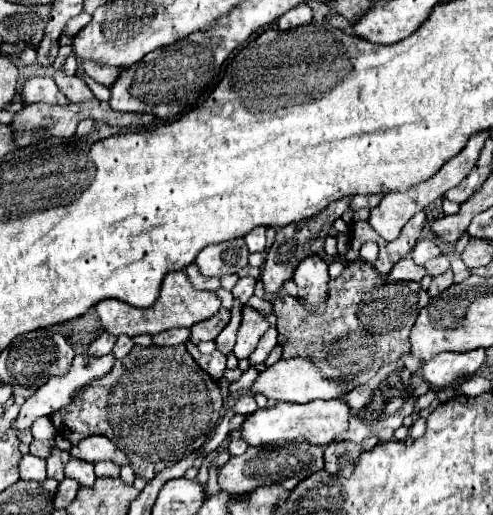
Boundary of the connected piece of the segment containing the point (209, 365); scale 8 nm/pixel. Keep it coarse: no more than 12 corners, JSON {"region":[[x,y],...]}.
{"region":[[186,342],[190,356],[214,378],[222,378],[226,356],[220,350],[202,354],[192,342]]}

